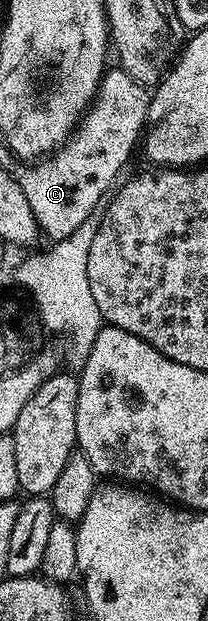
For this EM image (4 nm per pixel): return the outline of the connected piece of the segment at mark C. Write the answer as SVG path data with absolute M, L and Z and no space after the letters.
M121 71L105 72L104 81L100 84L96 98L84 112L83 119L77 123L72 136L43 161L29 166L32 167L29 171L19 173L21 189L25 191L26 199L30 203L44 239L46 237L48 241L57 241L68 237L93 212L94 205L102 195L113 190L114 179L127 163L135 145L137 148L145 130L150 99L151 92L136 82L135 76Z

